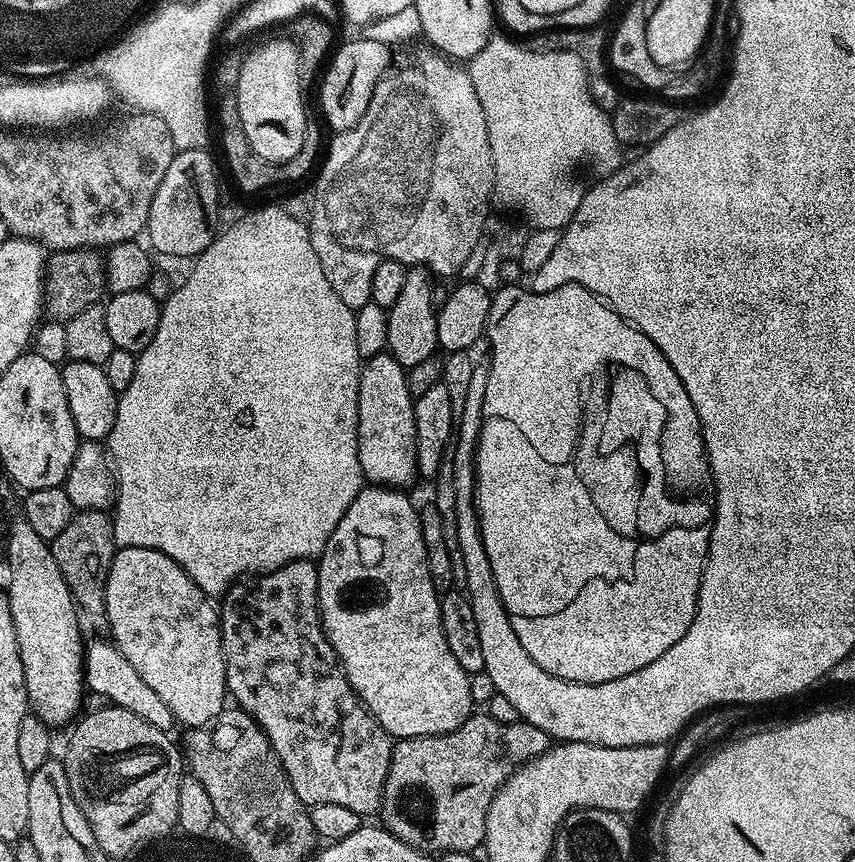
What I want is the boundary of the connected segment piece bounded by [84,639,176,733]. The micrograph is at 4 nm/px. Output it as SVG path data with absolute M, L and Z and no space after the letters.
M90 640L85 645L84 652L84 680L85 687L94 693L98 693L107 703L113 707L128 709L136 714L138 718L143 718L156 729L169 733L175 727L176 721L173 712L162 698L155 694L146 682L139 677L134 666L127 662L126 656L118 651L113 641Z

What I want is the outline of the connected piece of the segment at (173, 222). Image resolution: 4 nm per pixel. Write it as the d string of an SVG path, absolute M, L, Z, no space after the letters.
M186 148L177 151L170 162L149 210L146 236L148 234L147 243L153 253L195 258L214 239L220 192L216 189L216 168L208 154L202 148Z

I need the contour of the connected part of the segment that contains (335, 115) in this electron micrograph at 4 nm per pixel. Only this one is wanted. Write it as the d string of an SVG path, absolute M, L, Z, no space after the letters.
M357 38L357 40L346 41L340 49L338 48L331 53L323 69L322 79L319 81L319 84L321 83L320 108L324 111L325 120L323 123L325 125L328 123L333 133L353 128L363 118L366 106L370 106L374 86L393 63L390 48L382 42Z

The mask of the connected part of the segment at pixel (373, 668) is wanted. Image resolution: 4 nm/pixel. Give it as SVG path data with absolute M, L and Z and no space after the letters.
M365 486L350 502L350 510L342 514L342 522L334 526L334 534L330 534L330 542L326 542L324 553L318 557L318 602L320 603L320 621L324 627L326 638L336 652L336 658L344 670L348 684L356 692L356 697L367 708L369 714L388 731L393 738L410 736L441 736L453 732L462 722L473 715L474 705L470 698L470 673L458 666L454 654L450 654L450 646L446 646L446 634L442 630L440 617L440 596L434 582L430 578L430 566L426 558L426 542L422 538L420 513L417 505L412 505L409 493L391 486Z

